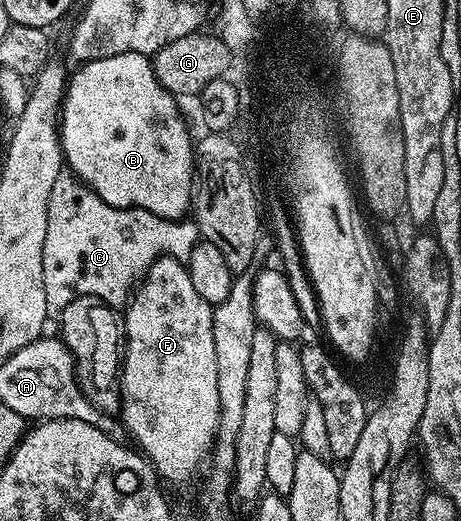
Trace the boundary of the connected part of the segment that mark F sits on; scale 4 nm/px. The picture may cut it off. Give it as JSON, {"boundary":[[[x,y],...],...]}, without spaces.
{"boundary":[[[158,257],[136,284],[125,306],[127,314],[124,312],[121,317],[125,338],[121,346],[121,368],[117,373],[121,424],[126,436],[139,444],[138,452],[147,459],[152,470],[171,485],[183,485],[195,476],[198,478],[215,448],[219,400],[212,308],[197,295],[186,264],[180,258]]]}

